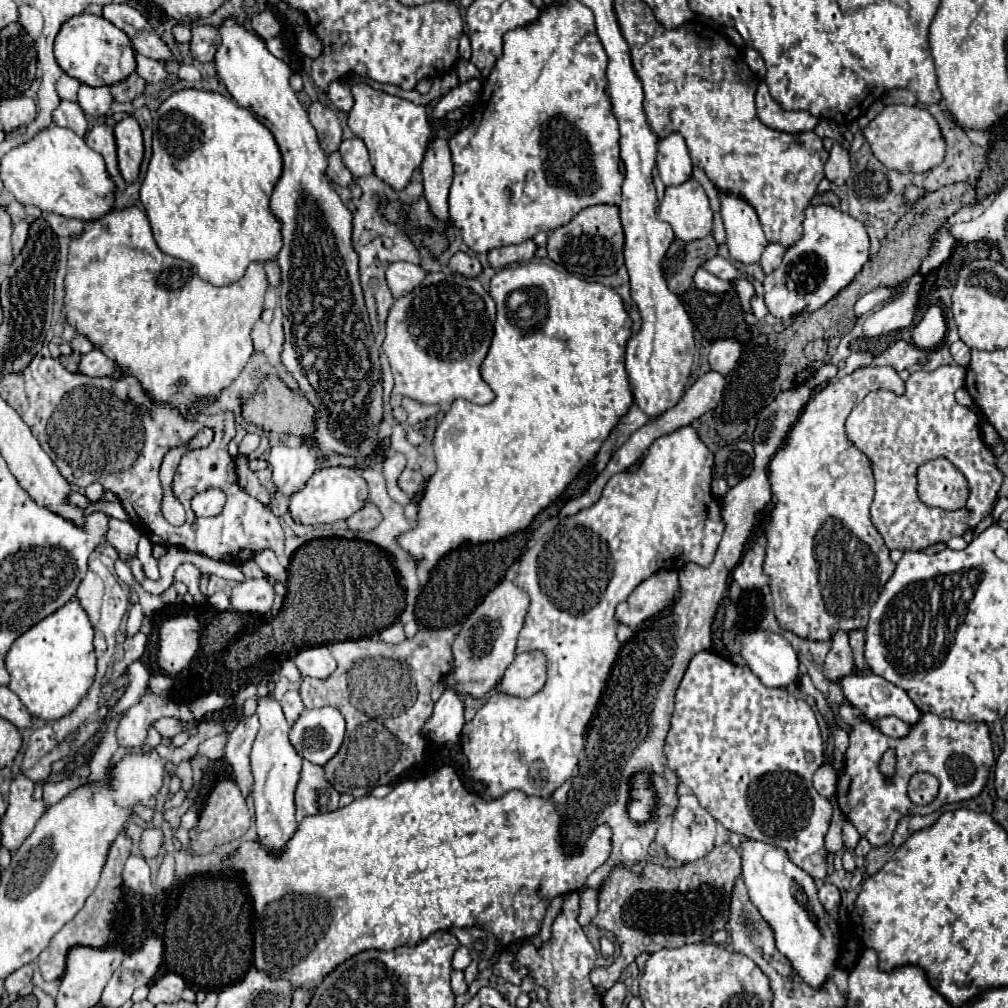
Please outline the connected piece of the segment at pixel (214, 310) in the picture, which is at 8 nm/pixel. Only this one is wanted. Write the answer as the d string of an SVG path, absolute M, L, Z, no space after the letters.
M130 206L130 208L122 208L122 210L112 210L110 214L102 216L100 220L94 220L90 224L90 228L80 234L78 238L74 238L70 242L70 250L68 250L68 272L66 272L66 278L64 278L64 290L66 290L66 298L64 298L64 314L66 314L66 320L68 324L72 324L78 332L86 334L88 340L98 348L102 350L108 358L112 358L118 368L122 370L122 374L132 374L140 380L140 384L146 388L146 392L154 398L154 400L164 400L164 402L170 402L178 408L184 408L184 406L194 406L198 400L202 398L212 398L212 396L218 396L226 386L230 386L238 374L242 372L242 368L250 362L250 356L252 356L252 338L250 338L250 332L252 332L252 326L256 324L256 320L260 318L262 310L264 310L264 292L268 290L268 278L266 278L266 272L264 272L264 264L262 262L252 262L244 274L242 280L238 282L232 282L232 284L226 284L226 286L212 286L208 282L204 282L192 264L184 262L184 260L178 260L178 258L172 258L172 256L166 256L164 252L160 252L160 248L156 246L154 238L152 238L152 232L150 232L150 224L144 222L144 212Z

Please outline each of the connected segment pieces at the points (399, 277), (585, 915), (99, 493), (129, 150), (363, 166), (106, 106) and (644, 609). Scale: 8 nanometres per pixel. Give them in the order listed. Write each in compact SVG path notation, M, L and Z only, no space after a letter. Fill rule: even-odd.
M392 262L386 270L386 282L394 298L412 292L424 280L424 276L424 268L412 262Z
M582 890L580 892L580 910L578 910L578 922L582 926L588 926L590 920L596 914L596 904L598 904L598 892L596 890Z
M94 482L94 484L90 484L90 486L84 490L84 494L88 496L88 500L100 502L100 500L104 498L104 494L106 494L106 488L104 488L100 482Z
M134 116L122 118L114 126L114 136L116 136L116 148L118 148L118 166L124 180L130 184L138 178L140 162L144 154L142 132L136 118Z
M352 138L352 140L342 142L342 160L354 178L368 176L374 170L370 164L370 158L368 158L366 144L360 138Z
M86 84L80 86L78 104L84 110L84 114L104 116L110 110L112 102L114 102L114 98L112 98L108 86L98 86L98 88L92 88L92 86L86 86Z
M660 570L644 580L626 602L618 604L616 618L630 628L638 628L650 616L656 616L672 606L676 602L676 596L680 596L678 588L680 586L676 572Z

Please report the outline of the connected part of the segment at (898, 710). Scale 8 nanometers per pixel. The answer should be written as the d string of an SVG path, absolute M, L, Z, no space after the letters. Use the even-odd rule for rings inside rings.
M870 674L870 676L844 676L836 682L858 710L868 720L880 720L884 716L896 716L904 720L906 724L916 724L920 720L920 710L908 700L908 694L894 684L888 684L882 676Z

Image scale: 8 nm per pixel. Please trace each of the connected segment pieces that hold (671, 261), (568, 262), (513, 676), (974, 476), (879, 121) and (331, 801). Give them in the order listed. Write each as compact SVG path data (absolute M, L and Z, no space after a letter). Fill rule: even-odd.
M708 234L706 238L686 244L682 240L676 240L662 260L662 270L668 280L670 292L680 296L686 290L690 290L694 272L716 254L718 254L718 242L714 240L714 234Z
M598 204L584 208L570 220L570 224L552 230L548 236L548 258L584 280L616 274L618 268L624 266L624 228L620 224L618 206Z
M524 652L508 666L500 688L506 694L528 698L546 684L546 660L544 652Z
M958 364L940 366L934 372L912 372L906 380L906 394L894 396L886 390L870 392L848 416L846 420L846 436L848 440L860 448L864 456L868 456L872 464L872 472L876 478L876 494L870 508L872 524L884 538L886 546L890 550L924 550L936 542L948 542L954 536L964 536L968 530L974 530L990 512L998 498L998 492L1004 482L1004 474L998 470L998 456L992 448L988 448L980 436L980 420L978 416L966 408L960 406L954 398L954 392L964 384L964 372L966 368ZM938 456L948 458L968 480L970 498L964 508L960 510L942 510L942 508L930 508L918 498L918 480L916 472L922 464L928 460L934 460Z
M886 106L864 130L874 156L886 166L900 172L926 172L944 160L944 140L936 120L928 110L918 106Z
M304 760L300 784L296 788L296 818L298 822L304 816L324 814L338 808L338 792L326 782L322 766L310 764Z

